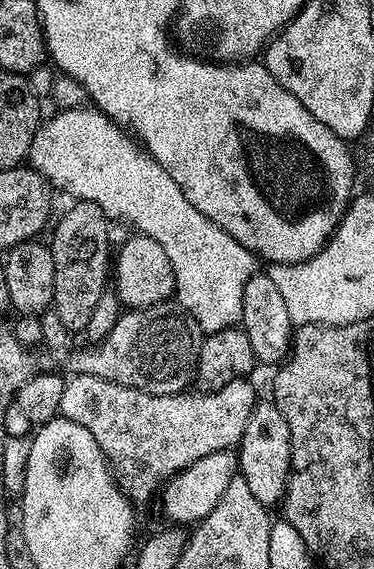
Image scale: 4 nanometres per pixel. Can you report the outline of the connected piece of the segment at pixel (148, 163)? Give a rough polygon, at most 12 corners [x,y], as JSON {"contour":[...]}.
{"contour":[[94,106],[39,123],[56,192],[153,237],[205,333],[236,326],[257,256]]}

